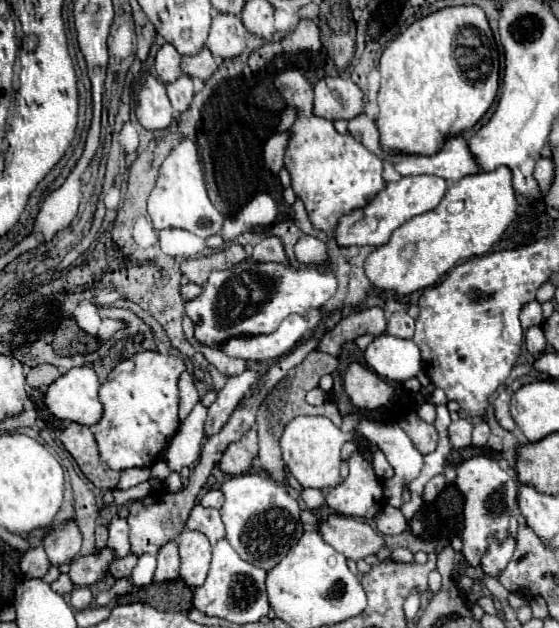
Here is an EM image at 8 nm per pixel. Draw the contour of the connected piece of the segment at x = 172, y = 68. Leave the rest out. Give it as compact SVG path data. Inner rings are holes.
M166 43L164 47L160 47L160 51L156 53L156 73L158 73L158 79L162 83L172 83L174 79L178 79L182 75L182 69L180 69L180 59L182 55L170 45Z

